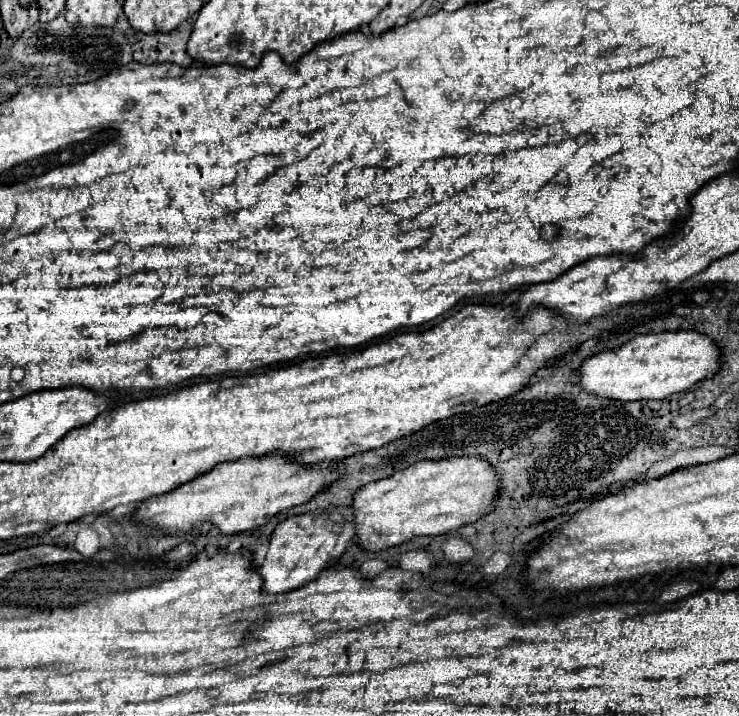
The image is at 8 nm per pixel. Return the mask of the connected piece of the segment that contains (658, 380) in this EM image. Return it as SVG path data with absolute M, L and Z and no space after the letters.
M666 331L636 335L632 341L618 349L606 349L586 357L576 371L576 385L590 395L640 401L640 399L666 399L682 393L704 377L712 377L718 369L720 351L712 339L696 331Z

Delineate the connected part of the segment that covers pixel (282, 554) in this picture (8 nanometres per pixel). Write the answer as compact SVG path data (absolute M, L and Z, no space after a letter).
M346 505L332 509L332 513L306 513L288 517L274 529L268 545L268 555L258 569L262 577L262 591L268 595L280 595L290 593L296 587L304 587L344 553L352 537L354 527L350 521L350 507Z

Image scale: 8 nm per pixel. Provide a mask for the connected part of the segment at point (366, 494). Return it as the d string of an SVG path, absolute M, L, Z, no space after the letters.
M482 457L418 461L354 493L352 509L358 547L364 551L382 551L418 535L444 535L456 531L490 513L496 493L498 477Z

